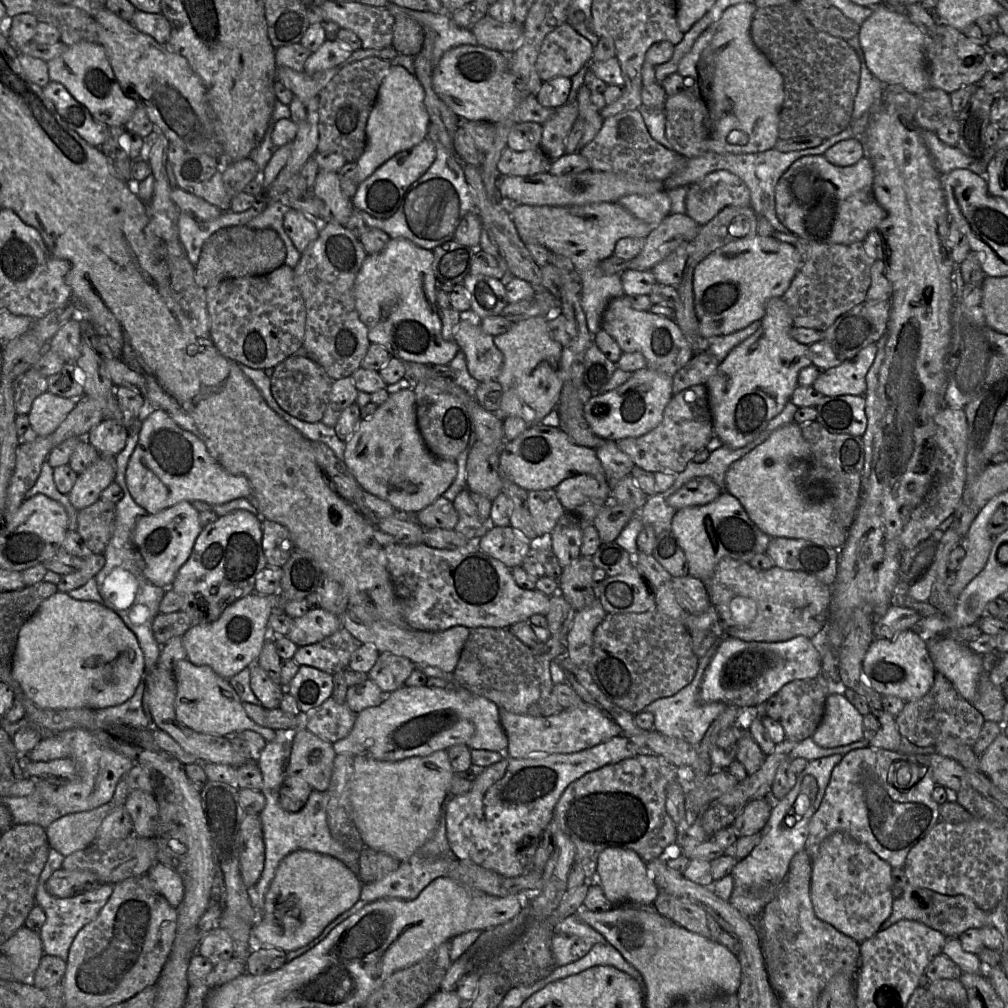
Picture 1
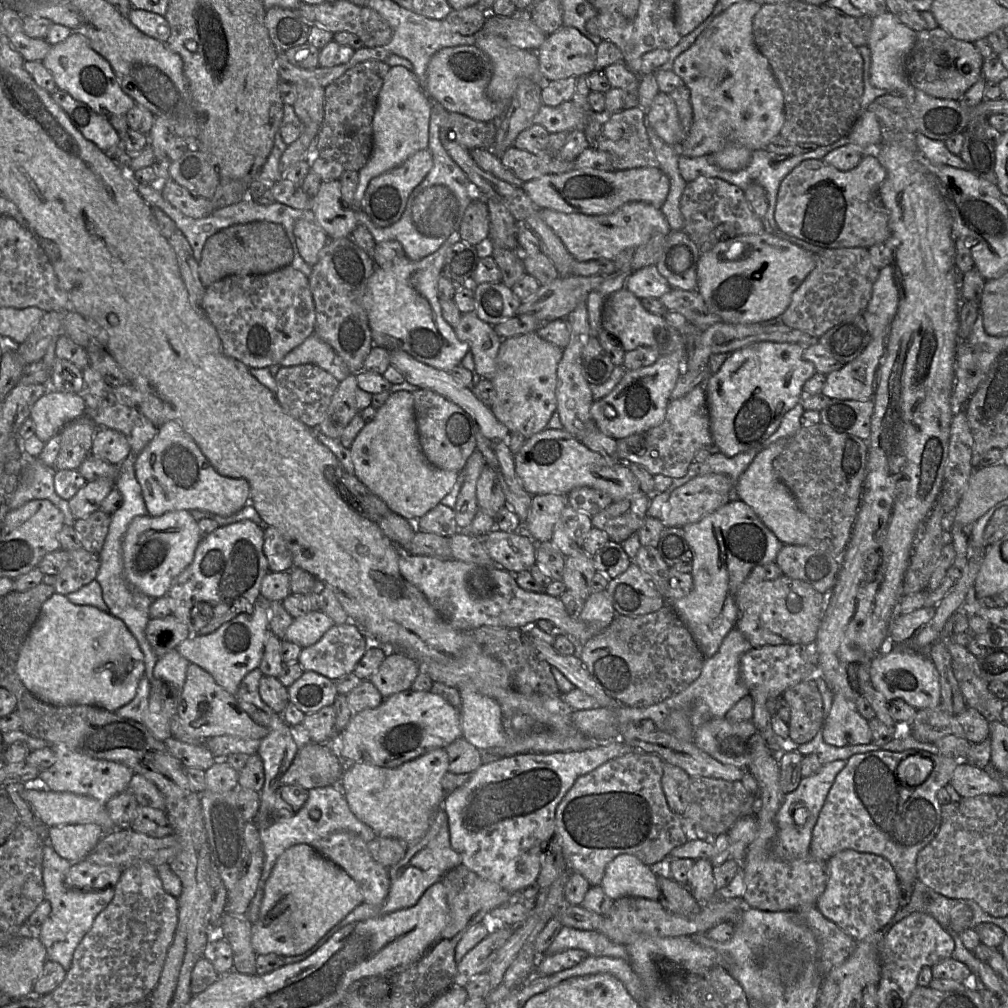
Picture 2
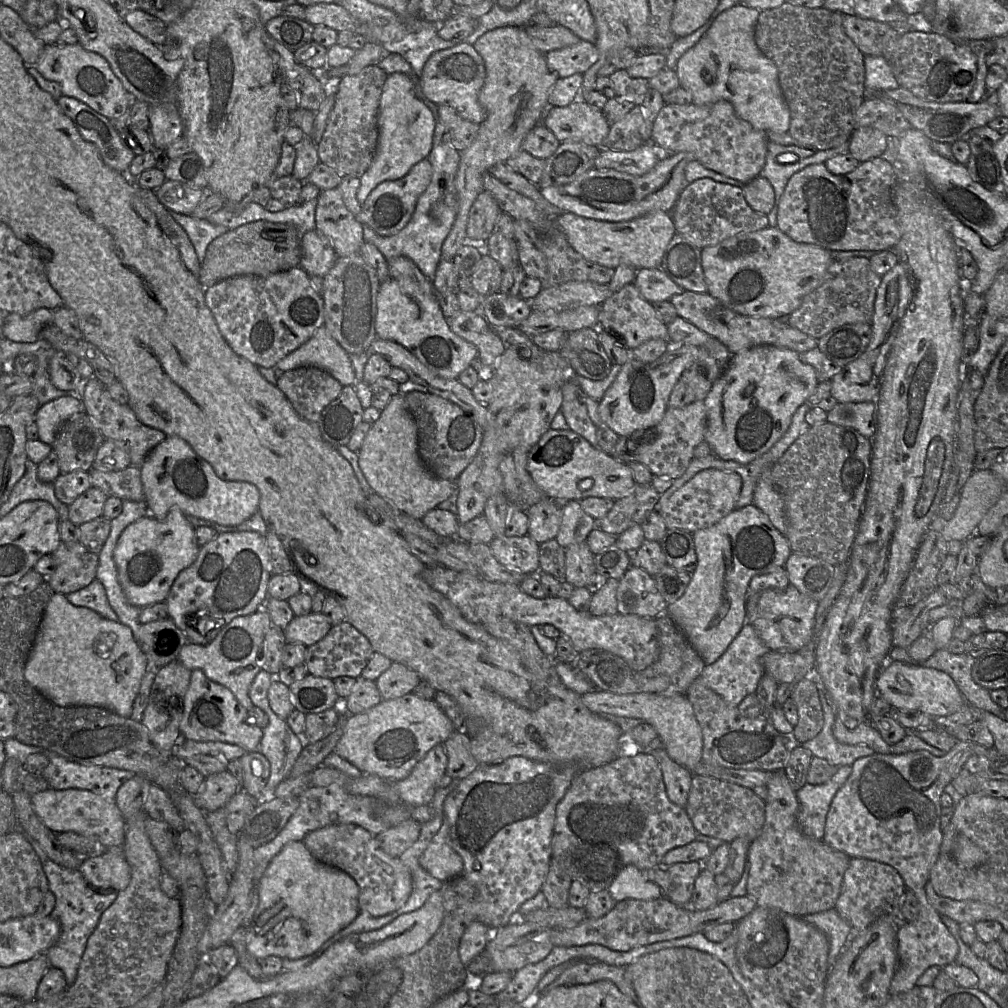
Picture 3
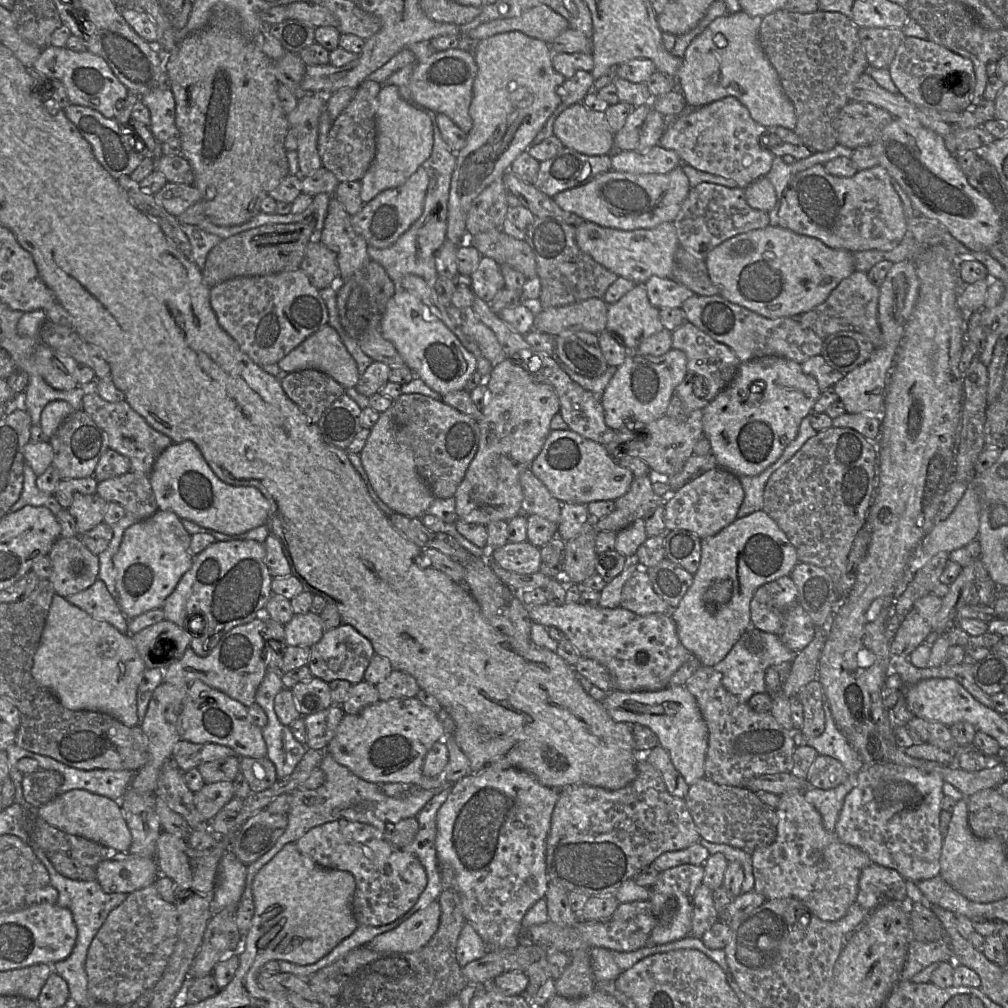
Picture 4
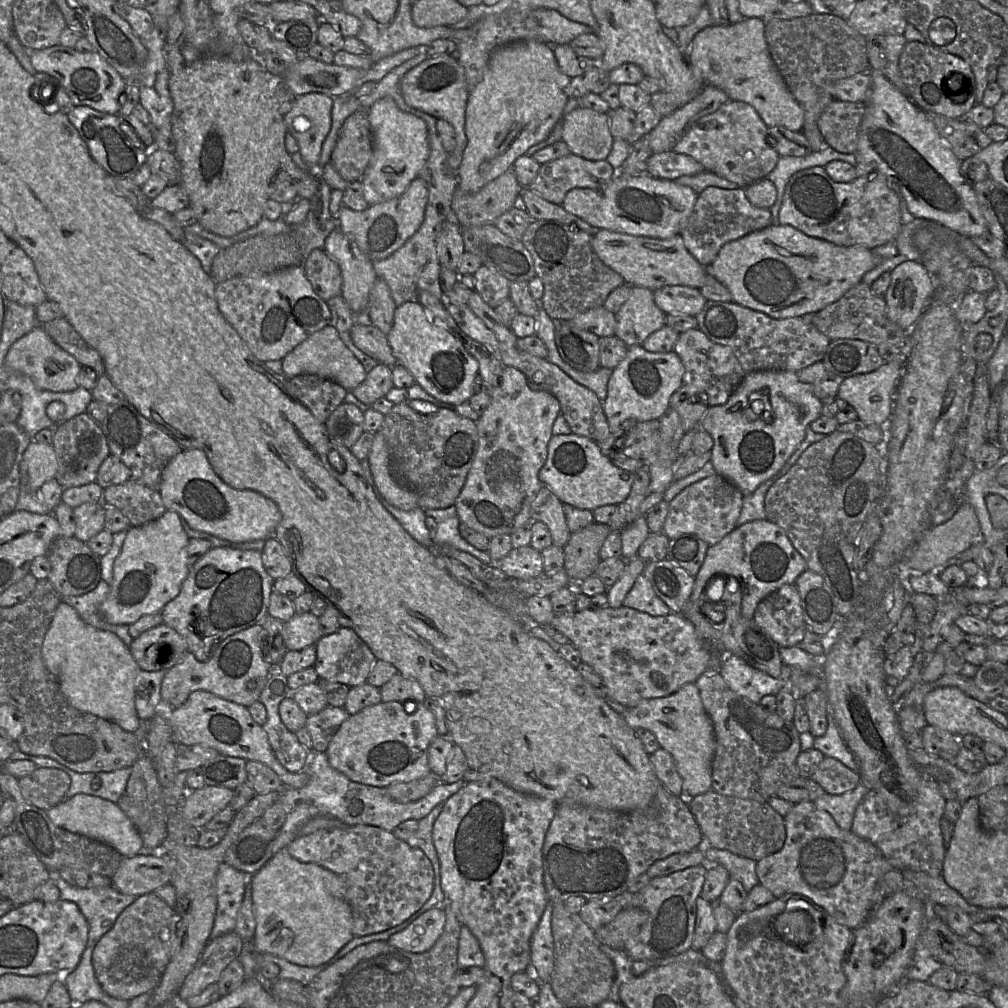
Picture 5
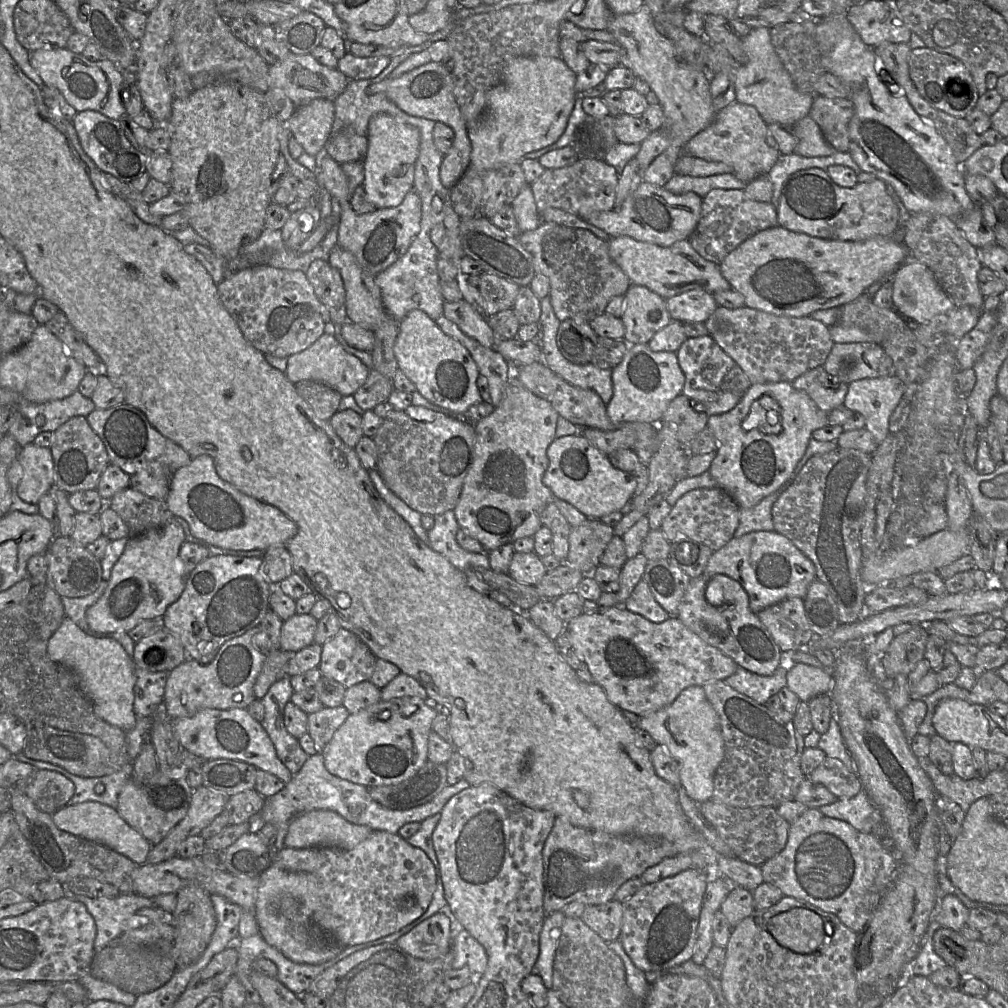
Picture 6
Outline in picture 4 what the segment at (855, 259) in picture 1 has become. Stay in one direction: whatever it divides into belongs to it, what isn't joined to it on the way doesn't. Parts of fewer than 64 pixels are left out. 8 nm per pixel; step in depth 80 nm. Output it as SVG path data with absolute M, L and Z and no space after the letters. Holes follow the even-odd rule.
M855 270L837 285L823 303L791 318L797 319L823 340L840 331L854 331L865 335L875 348L879 348L883 345L883 336L878 322L878 299L879 288L870 281L868 274Z

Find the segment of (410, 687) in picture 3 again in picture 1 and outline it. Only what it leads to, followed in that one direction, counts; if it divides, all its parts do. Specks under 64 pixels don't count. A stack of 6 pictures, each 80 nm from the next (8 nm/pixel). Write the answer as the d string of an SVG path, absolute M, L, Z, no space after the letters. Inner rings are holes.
M381 652L368 677L387 695L404 686L415 667L416 665L406 657Z

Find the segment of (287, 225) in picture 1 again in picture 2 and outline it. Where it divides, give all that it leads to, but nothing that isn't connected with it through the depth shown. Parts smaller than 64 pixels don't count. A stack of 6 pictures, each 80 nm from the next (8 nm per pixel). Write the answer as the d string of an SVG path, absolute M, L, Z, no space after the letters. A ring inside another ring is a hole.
M312 218L297 220L293 234L301 257L312 267L318 262L320 253L330 238Z

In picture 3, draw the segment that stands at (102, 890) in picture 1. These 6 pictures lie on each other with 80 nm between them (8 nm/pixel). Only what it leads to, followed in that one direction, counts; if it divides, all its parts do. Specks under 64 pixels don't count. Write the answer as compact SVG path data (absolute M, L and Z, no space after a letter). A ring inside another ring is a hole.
M19 824L15 825L13 831L22 833L33 847L47 877L49 891L55 895L55 907L50 916L59 922L61 931L57 942L46 951L46 955L51 966L63 971L67 986L70 986L76 980L88 938L95 930L103 912L116 900L118 892L100 893L85 881L78 870L68 869L53 862L40 844Z

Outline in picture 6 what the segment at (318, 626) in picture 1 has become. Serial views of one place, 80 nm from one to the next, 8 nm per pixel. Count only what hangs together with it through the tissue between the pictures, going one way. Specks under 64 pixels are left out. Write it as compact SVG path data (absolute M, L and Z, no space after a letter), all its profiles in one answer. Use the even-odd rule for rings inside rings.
M295 613L282 624L279 647L283 651L298 652L314 643L318 621L309 614Z

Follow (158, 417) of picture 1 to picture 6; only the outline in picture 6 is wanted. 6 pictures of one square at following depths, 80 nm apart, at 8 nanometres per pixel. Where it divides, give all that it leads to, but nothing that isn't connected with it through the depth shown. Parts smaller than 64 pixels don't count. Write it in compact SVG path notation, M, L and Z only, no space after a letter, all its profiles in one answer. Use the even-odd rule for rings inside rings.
M200 455L191 459L188 465L178 469L172 478L166 504L174 517L183 518L190 528L191 534L210 544L230 550L261 550L266 551L272 546L286 546L286 543L296 535L296 523L280 509L257 500L237 490L226 482L216 472L213 458Z

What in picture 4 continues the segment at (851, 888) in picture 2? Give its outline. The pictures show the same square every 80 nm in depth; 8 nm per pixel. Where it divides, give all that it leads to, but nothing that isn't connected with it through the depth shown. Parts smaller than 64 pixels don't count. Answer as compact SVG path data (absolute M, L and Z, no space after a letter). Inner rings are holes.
M871 863L865 867L859 878L855 904L867 914L890 900L906 900L908 881L898 871Z

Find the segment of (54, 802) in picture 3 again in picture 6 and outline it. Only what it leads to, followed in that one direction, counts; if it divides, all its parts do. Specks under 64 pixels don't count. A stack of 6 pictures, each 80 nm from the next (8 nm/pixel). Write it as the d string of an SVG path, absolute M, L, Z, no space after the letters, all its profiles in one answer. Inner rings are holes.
M87 801L75 805L67 805L52 815L57 828L77 837L104 845L124 856L137 865L146 863L151 843L137 830L127 824L117 810L99 802Z

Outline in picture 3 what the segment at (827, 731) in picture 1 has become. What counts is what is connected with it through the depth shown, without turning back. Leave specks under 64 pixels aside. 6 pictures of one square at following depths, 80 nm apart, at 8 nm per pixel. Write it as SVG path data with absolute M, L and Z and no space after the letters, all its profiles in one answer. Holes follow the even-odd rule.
M837 713L832 731L834 737L840 743L848 745L864 744L872 748L875 753L892 753L891 745L883 740L869 719L861 721L854 728L848 728Z

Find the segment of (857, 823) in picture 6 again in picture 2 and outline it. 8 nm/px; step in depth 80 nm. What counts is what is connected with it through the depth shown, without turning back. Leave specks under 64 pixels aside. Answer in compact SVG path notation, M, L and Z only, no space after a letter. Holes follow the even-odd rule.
M845 760L824 763L816 774L802 777L798 787L794 791L785 794L775 817L777 836L774 851L778 857L784 860L794 860L809 855L812 831L819 817L819 813L835 777L845 765Z

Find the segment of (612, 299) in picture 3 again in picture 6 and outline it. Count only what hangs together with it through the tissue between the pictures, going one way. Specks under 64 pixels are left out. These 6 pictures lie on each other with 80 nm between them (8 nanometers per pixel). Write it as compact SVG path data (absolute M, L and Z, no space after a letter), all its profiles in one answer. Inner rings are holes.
M631 284L621 317L625 327L623 341L629 345L647 345L659 330L671 323L666 300L645 286Z

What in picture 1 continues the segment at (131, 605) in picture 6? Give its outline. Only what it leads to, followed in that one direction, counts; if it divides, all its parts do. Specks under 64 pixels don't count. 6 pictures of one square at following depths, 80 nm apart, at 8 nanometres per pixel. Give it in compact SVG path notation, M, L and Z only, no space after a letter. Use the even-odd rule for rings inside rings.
M187 501L179 502L159 513L140 517L134 528L133 543L136 562L144 576L156 586L169 588L178 570L191 555L201 530L199 512Z

